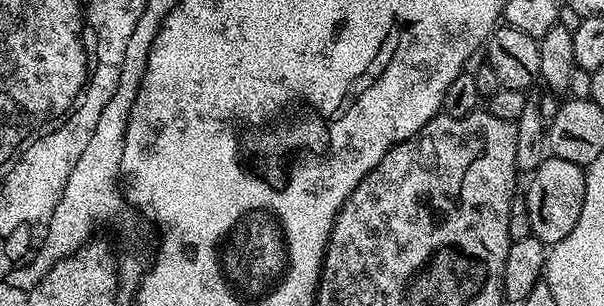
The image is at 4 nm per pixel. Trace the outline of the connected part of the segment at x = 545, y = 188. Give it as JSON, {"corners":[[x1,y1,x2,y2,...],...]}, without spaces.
{"corners":[[549,154,528,177,529,189,524,189,523,195,527,202,527,215,531,218,532,236,539,238,545,245,563,242,563,238,575,230,575,222,579,222,579,210,583,210,585,173,586,169,582,165]]}

